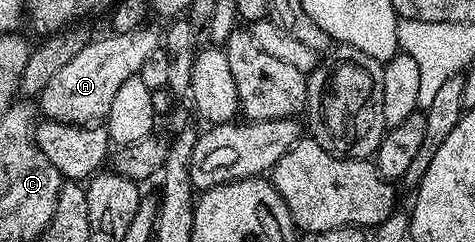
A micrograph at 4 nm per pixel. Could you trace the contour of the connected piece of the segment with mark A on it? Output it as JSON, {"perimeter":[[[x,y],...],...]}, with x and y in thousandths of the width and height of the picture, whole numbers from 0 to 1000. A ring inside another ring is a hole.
{"perimeter":[[[305,99],[263,140],[236,132],[229,145],[229,157],[204,153],[181,182],[156,231],[156,248],[133,269],[97,347],[80,393],[80,455],[95,492],[156,504],[164,521],[202,512],[225,492],[232,430],[240,430],[240,397],[248,397],[248,364],[257,364],[265,331],[293,310],[307,231],[322,223],[341,174],[320,99]]]}

